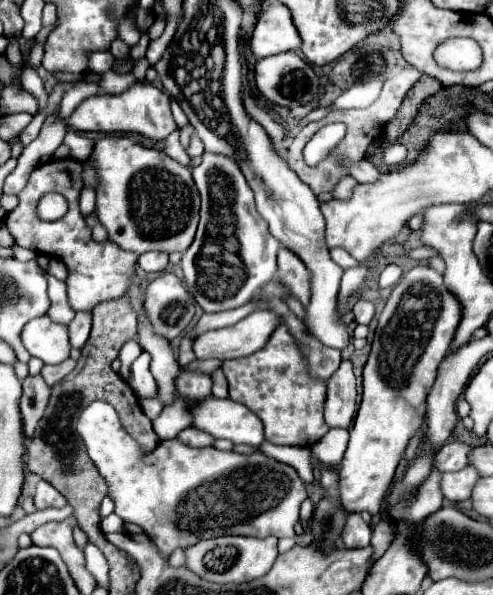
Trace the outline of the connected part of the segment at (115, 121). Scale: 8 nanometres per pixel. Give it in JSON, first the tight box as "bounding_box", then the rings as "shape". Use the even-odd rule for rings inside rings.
{"bounding_box":[68,82,178,142],"shape":[[[136,82],[134,86],[130,86],[126,92],[118,96],[98,94],[84,100],[72,112],[68,124],[74,130],[82,130],[82,132],[136,132],[156,142],[164,140],[168,134],[172,134],[178,128],[170,112],[168,94],[164,90],[158,90],[150,82],[144,82],[144,84]]]}

